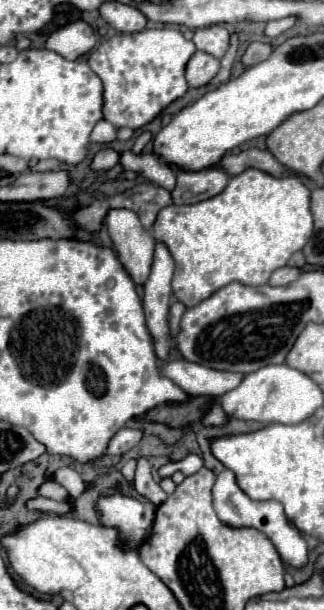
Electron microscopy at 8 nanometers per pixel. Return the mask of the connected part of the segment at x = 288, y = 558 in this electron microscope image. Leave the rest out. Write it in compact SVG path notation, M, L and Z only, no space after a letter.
M224 469L218 477L216 477L216 483L214 483L214 489L212 489L212 495L214 495L214 509L218 513L218 519L230 527L254 527L254 529L260 529L262 533L268 535L268 539L274 543L278 555L292 567L302 567L306 561L308 561L308 545L306 541L302 539L300 531L294 529L288 521L286 521L286 515L284 515L284 509L282 505L276 501L254 501L250 499L236 483L236 477L230 469Z

